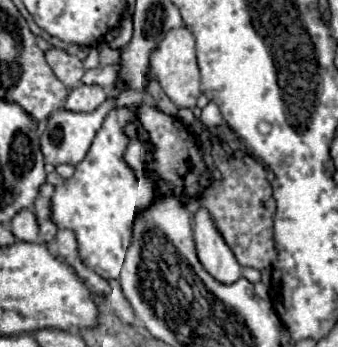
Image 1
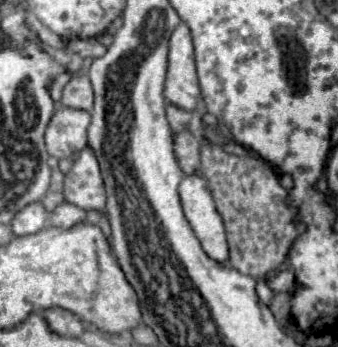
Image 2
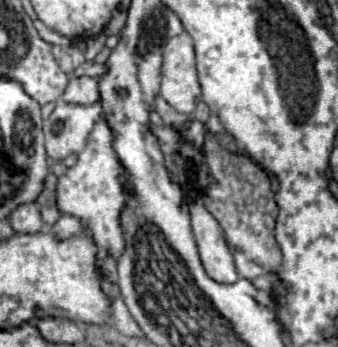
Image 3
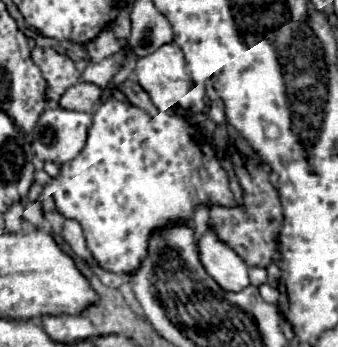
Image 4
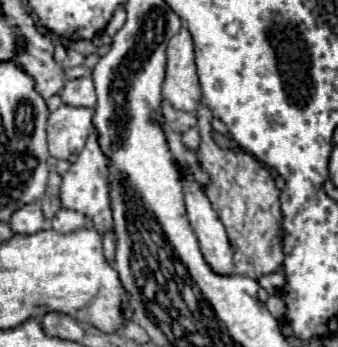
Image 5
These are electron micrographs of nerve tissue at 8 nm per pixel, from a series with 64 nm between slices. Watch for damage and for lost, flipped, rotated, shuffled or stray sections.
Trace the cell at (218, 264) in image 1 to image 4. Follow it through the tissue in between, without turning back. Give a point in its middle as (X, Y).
(222, 263)

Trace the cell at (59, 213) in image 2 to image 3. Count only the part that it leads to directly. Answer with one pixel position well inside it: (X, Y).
(67, 226)

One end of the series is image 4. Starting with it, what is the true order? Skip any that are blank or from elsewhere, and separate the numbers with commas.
4, 1, 3, 5, 2

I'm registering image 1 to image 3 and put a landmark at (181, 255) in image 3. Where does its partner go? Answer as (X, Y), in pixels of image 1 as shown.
(181, 247)

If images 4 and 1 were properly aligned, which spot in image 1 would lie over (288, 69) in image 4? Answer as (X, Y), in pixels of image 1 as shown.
(280, 67)

